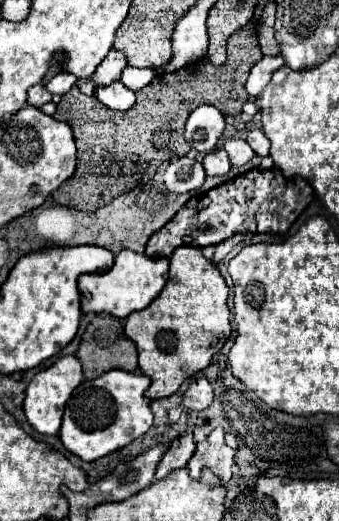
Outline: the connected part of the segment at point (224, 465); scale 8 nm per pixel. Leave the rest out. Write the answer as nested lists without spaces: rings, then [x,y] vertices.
[[[222,428],[212,430],[206,436],[206,440],[198,442],[196,452],[188,462],[188,470],[192,478],[200,478],[202,468],[210,468],[224,484],[228,484],[228,480],[232,478],[234,450],[226,446]]]

